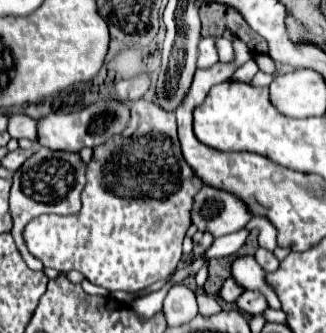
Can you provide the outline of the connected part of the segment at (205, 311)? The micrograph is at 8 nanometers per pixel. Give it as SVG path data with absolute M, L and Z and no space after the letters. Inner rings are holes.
M199 293L197 295L197 303L199 303L199 313L203 317L211 317L215 313L221 313L221 305L219 301L213 297L213 295L207 295L207 293Z

